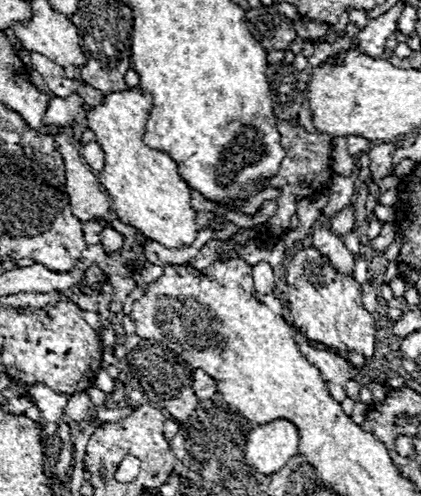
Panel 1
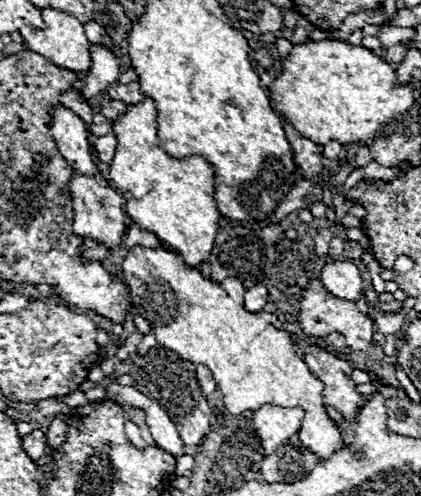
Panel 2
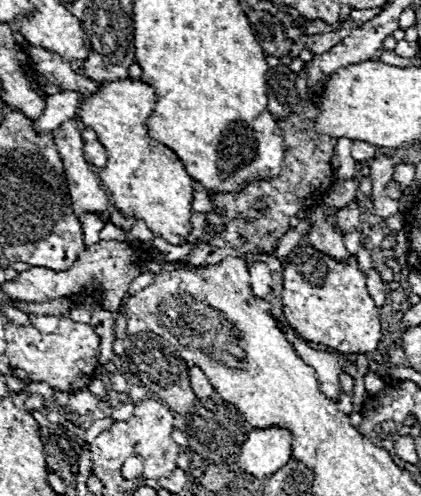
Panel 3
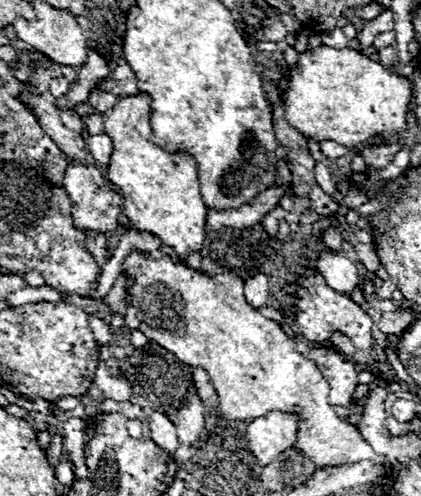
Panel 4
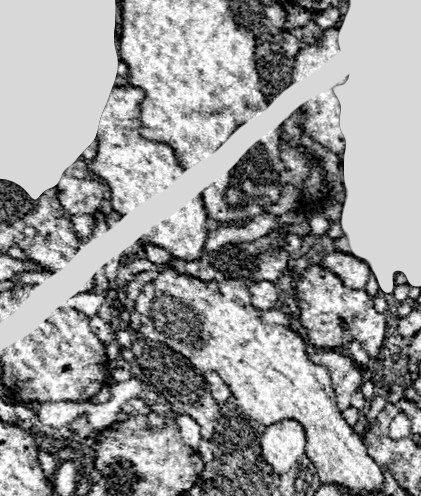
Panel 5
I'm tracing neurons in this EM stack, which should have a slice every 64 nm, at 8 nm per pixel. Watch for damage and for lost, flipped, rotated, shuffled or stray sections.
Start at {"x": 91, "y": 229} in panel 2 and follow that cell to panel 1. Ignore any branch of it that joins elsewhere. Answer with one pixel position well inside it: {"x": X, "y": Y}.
{"x": 88, "y": 203}

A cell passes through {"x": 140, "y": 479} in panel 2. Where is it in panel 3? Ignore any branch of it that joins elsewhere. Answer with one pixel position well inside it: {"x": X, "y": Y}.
{"x": 149, "y": 432}

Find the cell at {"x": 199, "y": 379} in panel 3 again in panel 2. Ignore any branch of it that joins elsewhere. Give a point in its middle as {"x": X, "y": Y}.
{"x": 204, "y": 376}

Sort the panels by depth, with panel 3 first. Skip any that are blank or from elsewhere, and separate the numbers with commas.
3, 1, 5, 4, 2

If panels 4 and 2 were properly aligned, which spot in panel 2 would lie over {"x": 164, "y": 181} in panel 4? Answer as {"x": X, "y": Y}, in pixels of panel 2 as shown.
{"x": 166, "y": 178}

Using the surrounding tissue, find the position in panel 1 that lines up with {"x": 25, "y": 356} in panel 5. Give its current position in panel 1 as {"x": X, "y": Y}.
{"x": 21, "y": 345}

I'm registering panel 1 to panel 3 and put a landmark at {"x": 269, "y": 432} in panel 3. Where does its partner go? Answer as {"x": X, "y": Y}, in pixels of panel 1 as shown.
{"x": 272, "y": 433}

